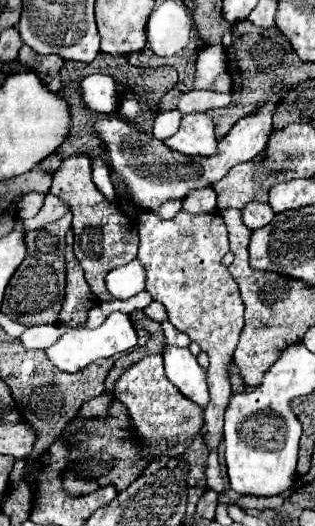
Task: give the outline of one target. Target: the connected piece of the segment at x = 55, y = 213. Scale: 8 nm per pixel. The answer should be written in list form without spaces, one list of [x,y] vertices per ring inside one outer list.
[[[46,195],[46,201],[44,201],[44,207],[40,209],[40,213],[38,213],[36,217],[32,217],[32,219],[22,221],[22,223],[24,223],[26,229],[30,229],[30,231],[32,231],[32,229],[40,229],[40,227],[44,227],[44,225],[48,225],[48,223],[64,217],[68,211],[70,211],[70,209],[66,207],[64,201],[60,201],[60,197],[56,197],[56,195]]]

